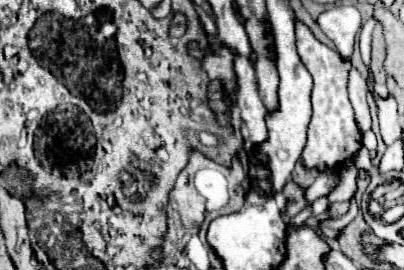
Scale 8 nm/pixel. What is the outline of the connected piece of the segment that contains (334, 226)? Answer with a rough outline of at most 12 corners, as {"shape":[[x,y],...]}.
{"shape":[[356,199],[344,216],[322,220],[318,230],[324,238],[340,238],[348,222],[358,214]]}

